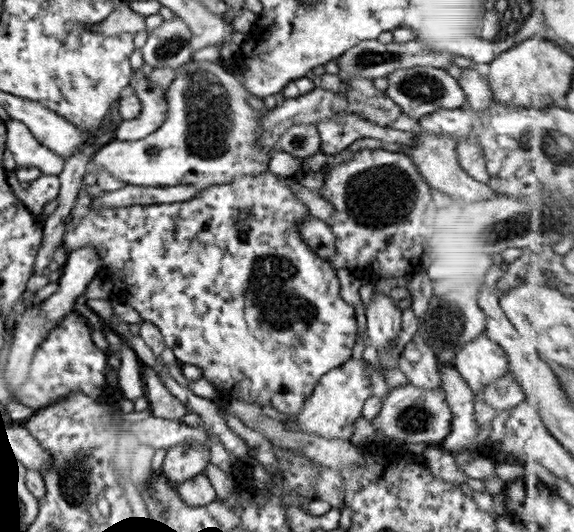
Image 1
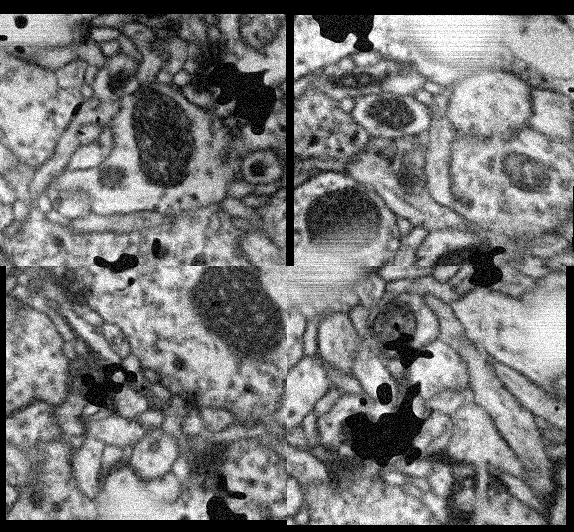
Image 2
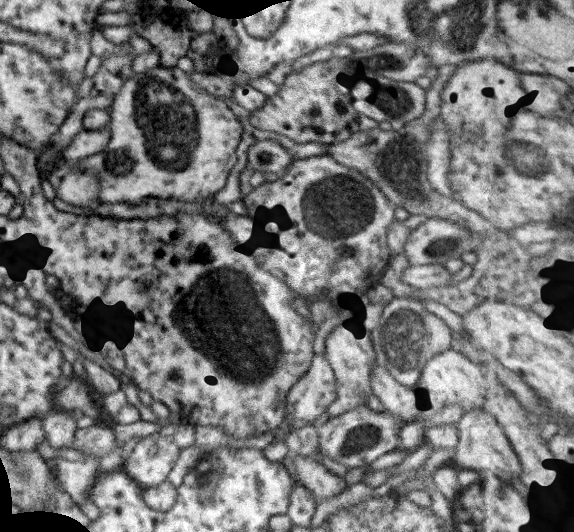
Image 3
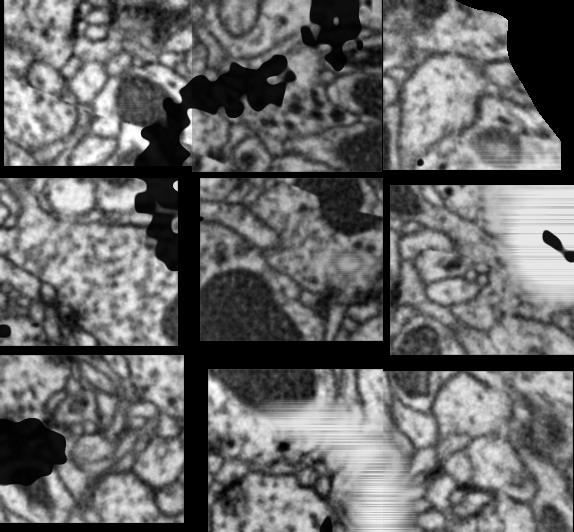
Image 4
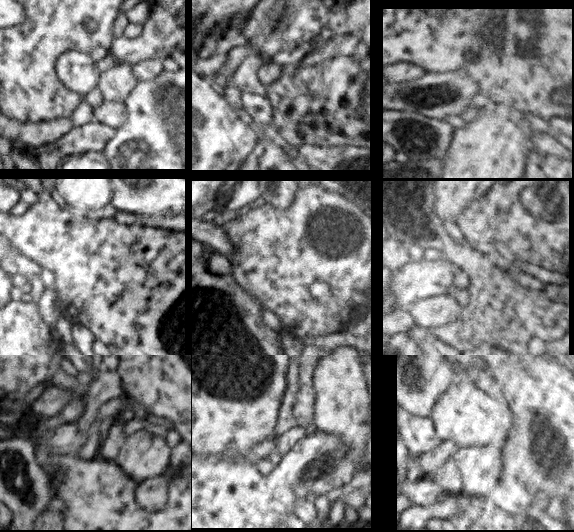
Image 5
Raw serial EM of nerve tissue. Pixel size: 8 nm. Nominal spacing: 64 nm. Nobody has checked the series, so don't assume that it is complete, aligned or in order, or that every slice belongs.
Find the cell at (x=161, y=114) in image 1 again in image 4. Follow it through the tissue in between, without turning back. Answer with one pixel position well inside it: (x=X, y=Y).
(x=91, y=151)

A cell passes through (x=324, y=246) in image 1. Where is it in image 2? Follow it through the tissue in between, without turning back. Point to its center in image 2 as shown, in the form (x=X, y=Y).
(x=264, y=254)

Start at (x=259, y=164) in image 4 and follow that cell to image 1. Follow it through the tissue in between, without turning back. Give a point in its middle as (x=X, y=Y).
(x=303, y=140)

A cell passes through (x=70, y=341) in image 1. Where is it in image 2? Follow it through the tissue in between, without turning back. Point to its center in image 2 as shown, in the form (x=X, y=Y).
(x=30, y=364)

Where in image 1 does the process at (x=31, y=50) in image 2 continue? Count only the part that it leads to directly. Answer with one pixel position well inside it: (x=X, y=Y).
(x=121, y=21)

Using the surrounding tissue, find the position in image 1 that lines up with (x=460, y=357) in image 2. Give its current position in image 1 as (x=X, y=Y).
(x=512, y=356)

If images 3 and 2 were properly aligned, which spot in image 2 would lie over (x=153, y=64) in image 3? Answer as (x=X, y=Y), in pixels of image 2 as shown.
(x=152, y=77)

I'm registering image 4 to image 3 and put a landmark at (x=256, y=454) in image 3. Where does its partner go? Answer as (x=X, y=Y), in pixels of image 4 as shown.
(x=287, y=480)

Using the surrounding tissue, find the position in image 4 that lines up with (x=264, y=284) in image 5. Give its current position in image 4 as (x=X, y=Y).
(x=290, y=262)

